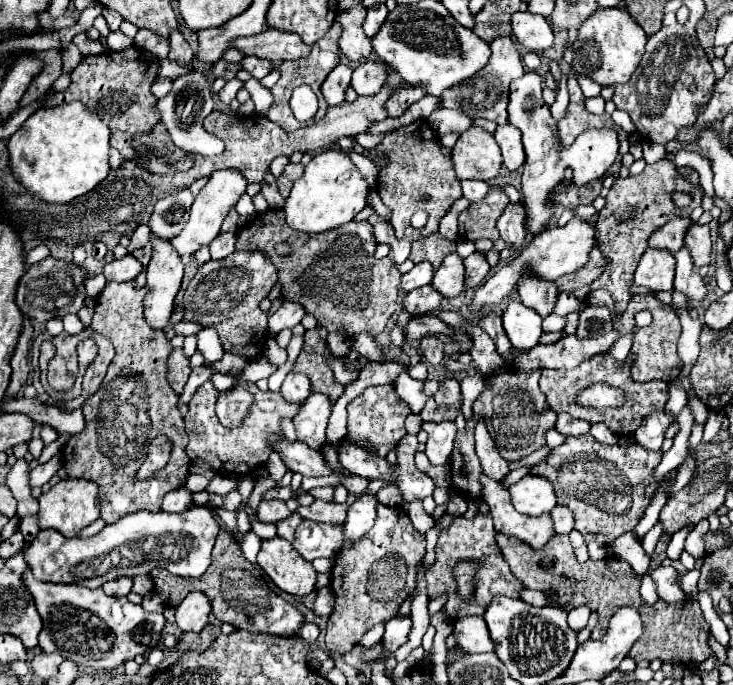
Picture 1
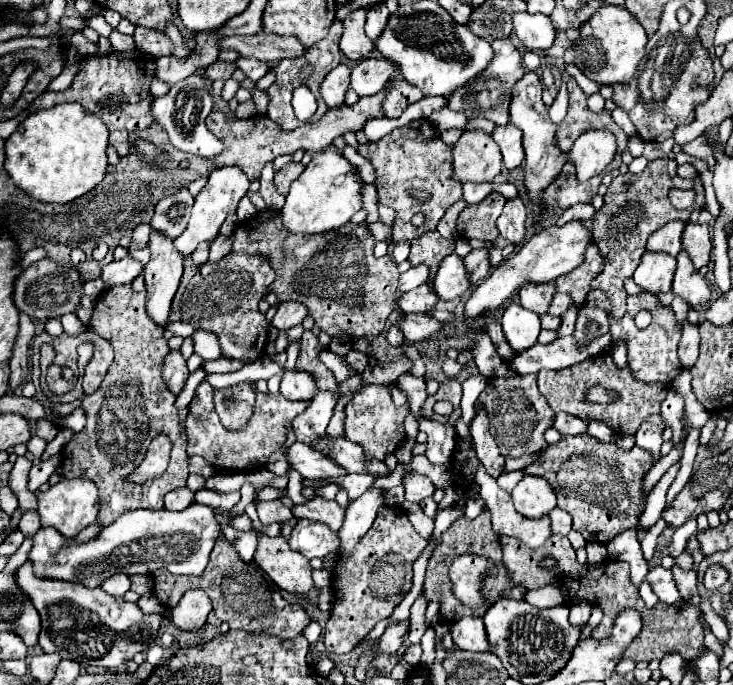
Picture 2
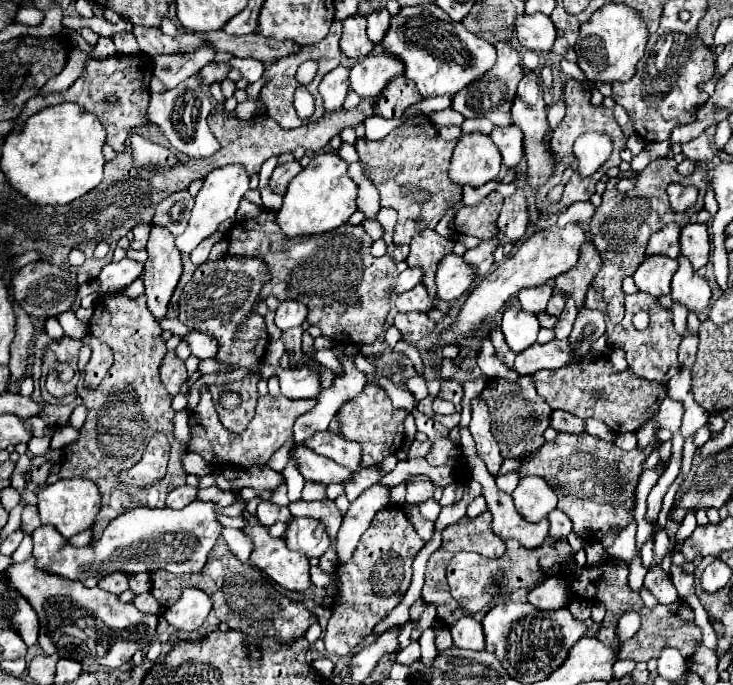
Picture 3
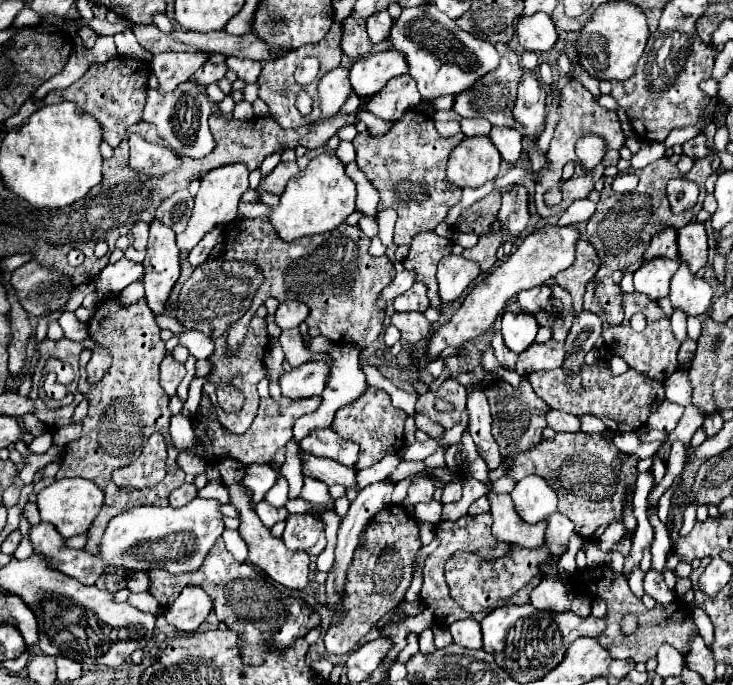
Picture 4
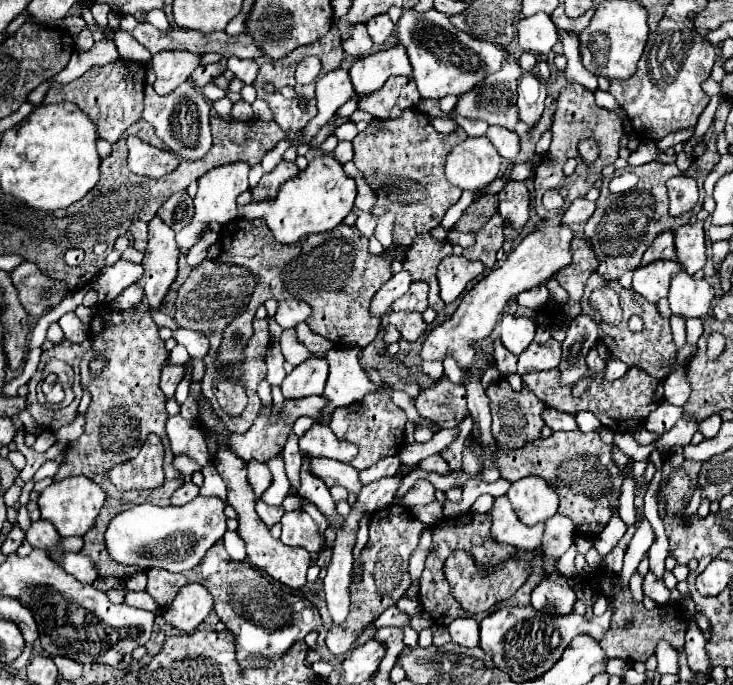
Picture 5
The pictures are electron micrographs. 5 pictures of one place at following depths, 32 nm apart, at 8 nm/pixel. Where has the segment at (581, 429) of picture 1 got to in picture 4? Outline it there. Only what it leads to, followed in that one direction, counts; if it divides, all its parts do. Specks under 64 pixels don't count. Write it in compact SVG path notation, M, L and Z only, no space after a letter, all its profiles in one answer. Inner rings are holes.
M552 410L548 412L548 426L556 432L580 432L580 418L560 412L560 410Z

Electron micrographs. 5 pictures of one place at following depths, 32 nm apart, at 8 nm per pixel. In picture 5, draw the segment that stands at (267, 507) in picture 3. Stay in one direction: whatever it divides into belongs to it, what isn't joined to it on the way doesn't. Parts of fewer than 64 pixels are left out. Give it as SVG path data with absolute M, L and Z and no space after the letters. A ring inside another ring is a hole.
M258 502L256 504L256 512L258 512L258 516L260 516L260 520L268 526L268 528L272 528L278 520L280 520L280 516L284 516L284 508L280 506L280 508L274 508L274 506L268 506L268 504L264 504L264 502Z

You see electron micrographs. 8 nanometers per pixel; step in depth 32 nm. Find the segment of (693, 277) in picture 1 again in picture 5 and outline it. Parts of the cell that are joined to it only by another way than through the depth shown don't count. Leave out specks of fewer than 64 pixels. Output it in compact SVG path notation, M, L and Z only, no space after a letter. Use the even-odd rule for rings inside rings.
M680 270L670 284L670 308L672 314L684 318L704 318L714 300L714 288L706 280L694 280L688 272Z

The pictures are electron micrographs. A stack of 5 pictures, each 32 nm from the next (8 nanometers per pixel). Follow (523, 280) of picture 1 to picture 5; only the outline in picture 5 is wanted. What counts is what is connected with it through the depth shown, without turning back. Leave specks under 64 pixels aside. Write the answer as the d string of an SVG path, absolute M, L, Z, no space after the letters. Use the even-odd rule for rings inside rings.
M536 286L536 288L528 290L528 292L520 292L520 296L516 296L516 298L518 298L520 306L538 312L538 310L542 310L548 304L550 292L548 292L546 286Z

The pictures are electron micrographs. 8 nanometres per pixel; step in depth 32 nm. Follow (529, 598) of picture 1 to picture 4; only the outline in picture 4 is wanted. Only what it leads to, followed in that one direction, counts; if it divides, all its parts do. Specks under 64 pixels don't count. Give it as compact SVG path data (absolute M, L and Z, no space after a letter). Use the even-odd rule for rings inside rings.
M558 576L544 578L532 592L530 592L530 604L538 610L546 612L564 612L570 610L572 600L576 598L574 590L564 584Z

